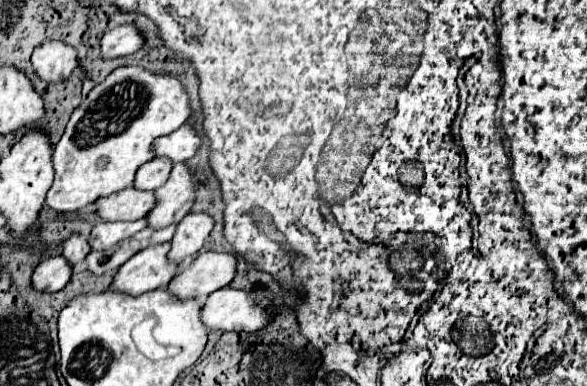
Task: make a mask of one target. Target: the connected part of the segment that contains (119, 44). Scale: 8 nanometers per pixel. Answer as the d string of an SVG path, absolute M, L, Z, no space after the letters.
M118 26L102 36L100 52L104 60L134 54L142 46L142 36L134 26Z

